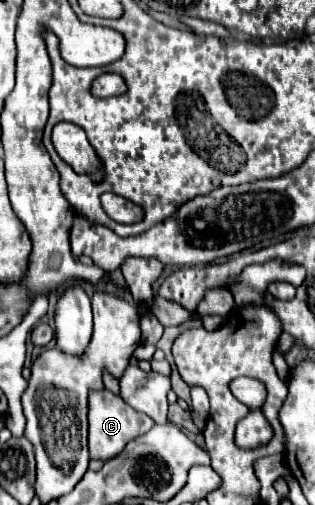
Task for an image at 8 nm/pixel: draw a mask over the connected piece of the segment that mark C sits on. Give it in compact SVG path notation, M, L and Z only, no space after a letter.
M106 389L90 393L88 421L90 421L90 433L88 433L90 457L92 459L102 459L102 461L118 455L118 451L122 451L122 447L130 439L134 439L134 437L150 431L150 427L154 427L154 421L148 415L134 411L130 405L126 405L122 401L122 397L116 397L114 393L110 393Z

